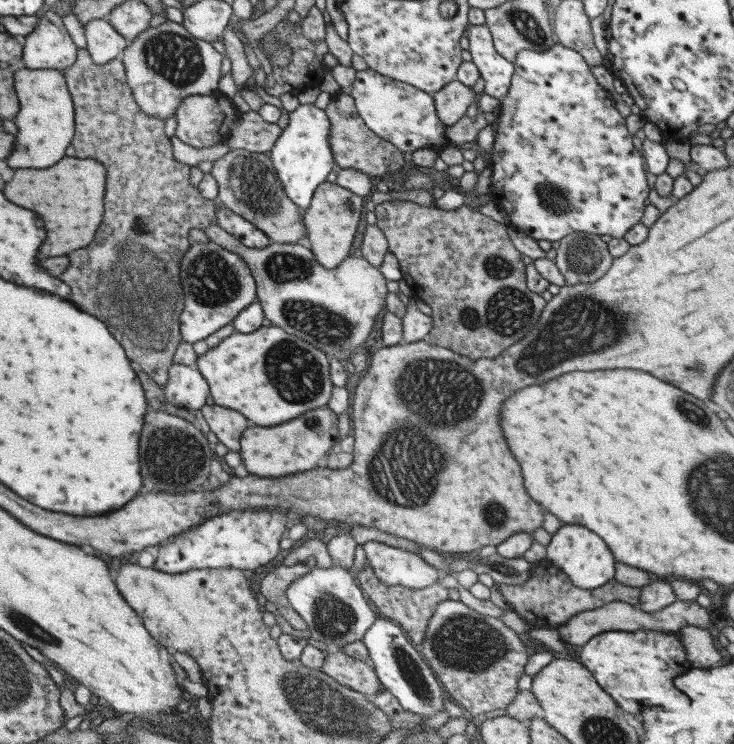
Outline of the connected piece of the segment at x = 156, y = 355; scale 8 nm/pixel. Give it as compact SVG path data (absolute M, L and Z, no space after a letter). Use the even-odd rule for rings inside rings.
M78 48L76 49L74 63L61 71L72 100L72 105L74 106L74 135L70 140L70 144L74 148L74 156L80 159L98 160L105 167L106 179L103 195L103 220L101 220L101 224L97 228L97 236L85 248L85 252L77 250L77 252L69 254L69 268L59 273L57 278L71 288L69 300L73 304L77 304L77 308L81 308L83 312L89 312L89 316L97 316L97 320L109 324L109 332L113 332L113 336L117 336L117 344L124 348L126 356L133 362L132 365L135 369L145 372L157 385L162 386L167 382L168 368L173 363L172 356L178 344L182 341L179 332L179 318L180 312L184 308L184 294L179 278L179 261L181 261L181 256L184 255L184 252L190 247L189 230L195 228L195 230L203 231L210 224L216 224L216 208L220 208L221 204L219 201L203 198L197 188L191 186L189 181L190 166L181 164L172 155L169 137L164 133L164 121L159 117L149 117L143 114L137 104L135 104L129 84L125 80L125 67L119 57L105 64L98 65L92 61L86 48Z

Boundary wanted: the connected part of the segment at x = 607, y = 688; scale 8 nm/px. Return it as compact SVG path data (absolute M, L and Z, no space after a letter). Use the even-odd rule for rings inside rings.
M646 629L600 632L581 645L577 658L617 706L633 716L640 714L645 706L659 706L661 700L673 700L674 678L691 667L677 635Z

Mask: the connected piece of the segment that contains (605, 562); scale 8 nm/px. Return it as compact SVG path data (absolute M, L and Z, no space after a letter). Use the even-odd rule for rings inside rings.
M562 526L552 534L552 537L546 547L546 560L553 566L563 571L569 580L573 583L573 586L582 590L590 590L603 586L609 582L611 578L614 578L614 566L613 556L611 552L607 550L605 542L581 528L581 526Z

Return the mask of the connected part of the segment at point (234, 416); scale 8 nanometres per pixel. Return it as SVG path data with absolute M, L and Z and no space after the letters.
M203 405L200 408L209 430L215 434L218 441L226 446L229 451L239 450L239 436L247 428L247 420L229 408L216 405Z

